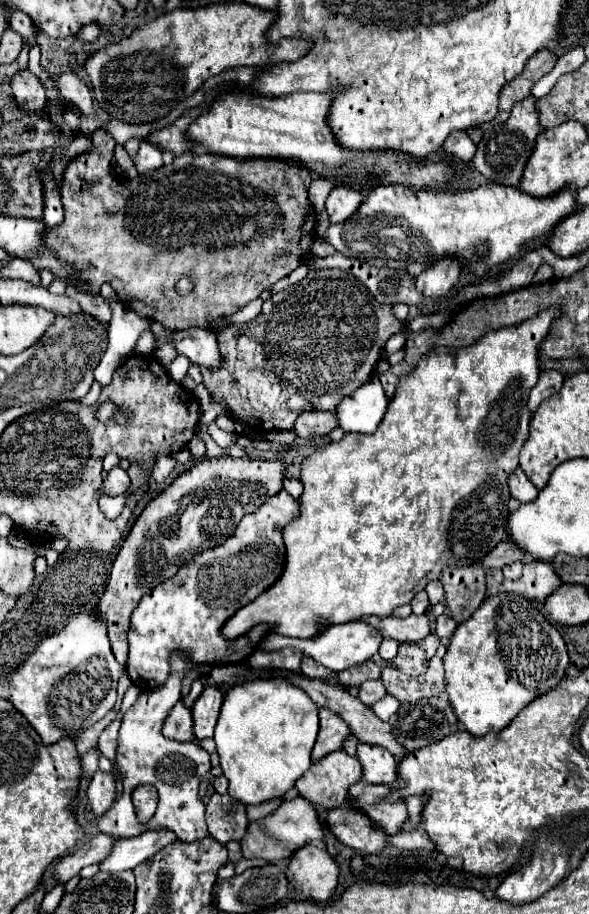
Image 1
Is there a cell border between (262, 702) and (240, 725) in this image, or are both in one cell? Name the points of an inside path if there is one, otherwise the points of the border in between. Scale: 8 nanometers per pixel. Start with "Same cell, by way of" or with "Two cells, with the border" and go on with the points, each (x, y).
Same cell, by way of (255, 717)

